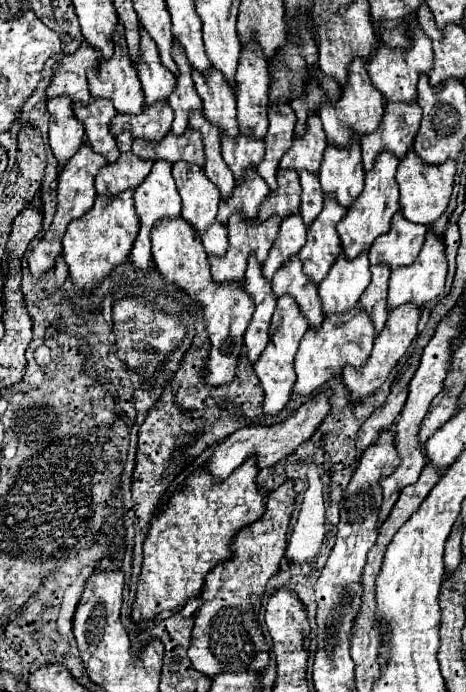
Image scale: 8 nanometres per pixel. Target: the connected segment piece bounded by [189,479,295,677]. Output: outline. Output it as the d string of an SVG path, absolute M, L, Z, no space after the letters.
M289 479L269 493L267 507L261 519L243 527L233 537L231 559L221 561L205 577L201 591L203 605L195 617L193 641L189 649L191 665L203 675L217 675L221 671L255 671L263 673L269 661L269 647L257 621L261 609L261 595L267 581L279 571L287 547L287 527L295 503L295 481Z

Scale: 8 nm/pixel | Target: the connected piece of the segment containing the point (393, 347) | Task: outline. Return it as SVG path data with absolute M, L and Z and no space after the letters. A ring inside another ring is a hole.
M407 303L407 307L397 307L395 311L389 311L389 319L387 319L383 331L375 337L375 345L373 345L373 351L371 351L367 363L359 371L355 371L355 367L343 369L343 379L345 379L347 389L351 391L353 401L373 395L385 383L391 369L397 365L397 361L403 357L403 353L409 349L411 341L415 339L417 323L419 323L419 307L411 307L411 303Z

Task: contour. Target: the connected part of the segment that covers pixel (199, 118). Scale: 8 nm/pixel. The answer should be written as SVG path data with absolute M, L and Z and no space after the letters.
M191 111L191 119L189 125L195 127L197 131L201 131L203 135L203 145L205 145L205 165L203 171L209 177L209 181L213 181L219 191L221 197L229 197L233 187L235 187L235 179L227 167L227 163L221 157L221 143L219 143L219 131L215 131L215 127L211 127L211 123L207 123L207 117L203 115L203 111Z

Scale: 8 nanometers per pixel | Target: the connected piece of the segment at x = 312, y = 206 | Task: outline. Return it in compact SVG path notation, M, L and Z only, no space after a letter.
M299 171L299 179L301 179L301 189L303 189L299 209L301 209L305 225L309 227L323 209L323 191L319 187L317 175L309 175L309 171Z

